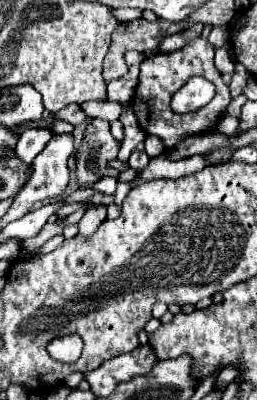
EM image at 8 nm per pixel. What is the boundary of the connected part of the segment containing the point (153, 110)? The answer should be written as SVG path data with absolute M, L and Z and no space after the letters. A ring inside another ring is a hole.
M196 38L196 40L188 42L184 48L176 50L176 52L170 52L170 54L158 52L154 56L144 58L142 74L138 76L138 88L136 88L136 94L134 94L132 102L134 102L134 112L138 116L140 128L146 134L160 136L164 140L164 146L174 146L174 142L178 142L178 138L186 138L190 134L212 132L214 130L214 122L224 116L224 110L230 104L228 86L224 84L220 72L214 66L214 46L208 40L204 40L204 38ZM190 76L202 76L202 78L214 82L216 96L200 112L176 114L170 108L170 100L172 100L174 92L178 92L188 82Z

